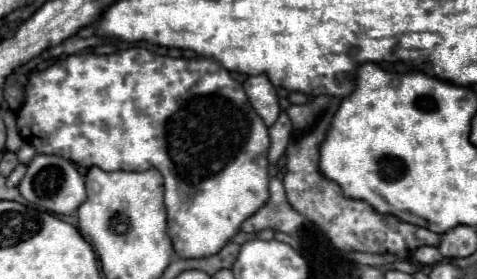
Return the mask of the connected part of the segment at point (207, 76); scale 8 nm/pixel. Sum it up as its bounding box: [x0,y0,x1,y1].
[16,46,270,258]

